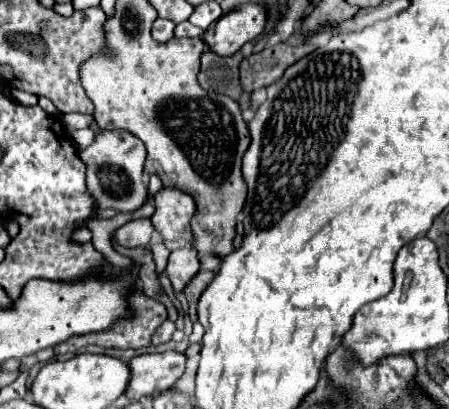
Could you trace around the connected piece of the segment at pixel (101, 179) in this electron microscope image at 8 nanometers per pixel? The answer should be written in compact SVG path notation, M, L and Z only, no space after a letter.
M101 130L95 142L79 152L79 158L87 164L87 188L93 194L97 208L115 208L119 212L133 212L149 198L147 186L143 186L143 162L145 146L129 132Z

